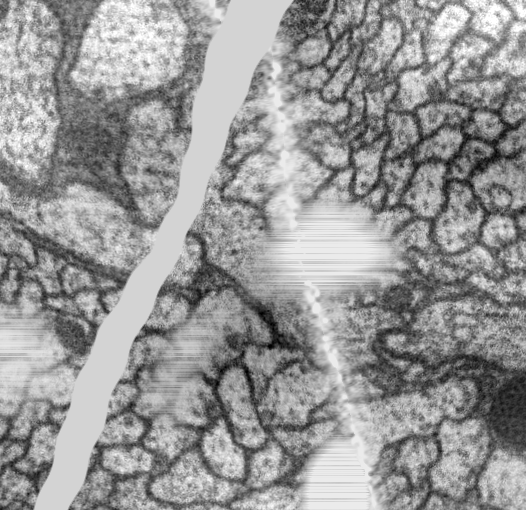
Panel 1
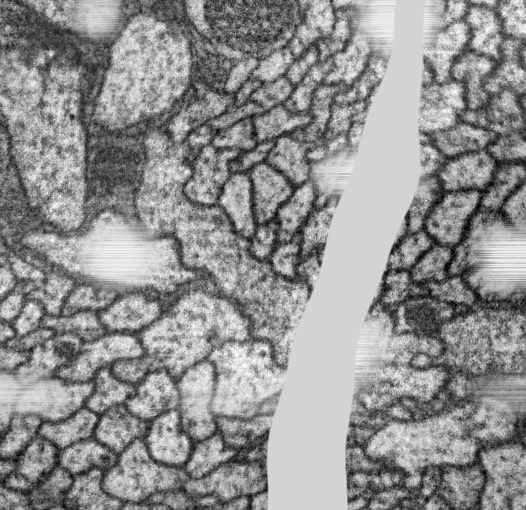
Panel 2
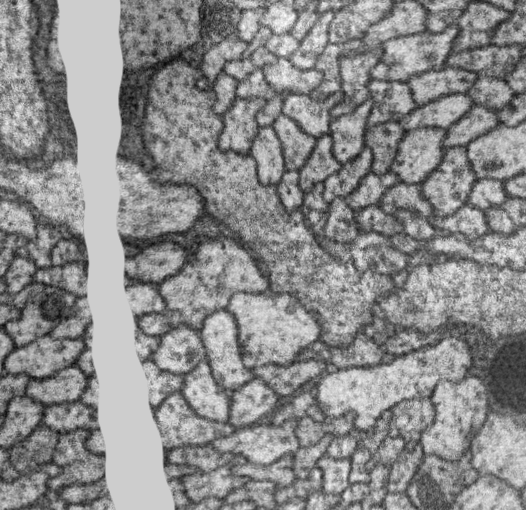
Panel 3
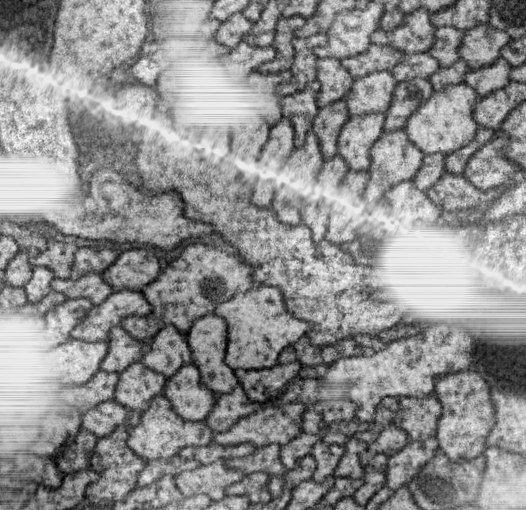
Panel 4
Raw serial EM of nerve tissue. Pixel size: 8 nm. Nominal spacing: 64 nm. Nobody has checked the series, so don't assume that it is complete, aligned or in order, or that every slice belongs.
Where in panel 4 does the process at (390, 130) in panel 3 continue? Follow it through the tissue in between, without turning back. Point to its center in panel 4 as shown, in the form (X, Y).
(328, 123)

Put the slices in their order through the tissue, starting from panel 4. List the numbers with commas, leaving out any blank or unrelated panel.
4, 2, 1, 3

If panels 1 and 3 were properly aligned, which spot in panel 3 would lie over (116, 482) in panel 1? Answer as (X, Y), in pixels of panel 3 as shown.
(57, 439)

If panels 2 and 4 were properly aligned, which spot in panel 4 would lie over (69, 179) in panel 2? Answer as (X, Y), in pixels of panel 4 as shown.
(50, 139)

